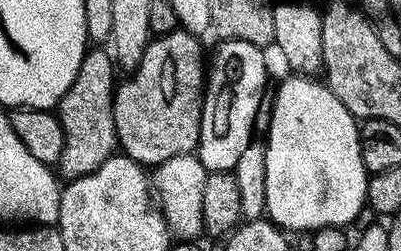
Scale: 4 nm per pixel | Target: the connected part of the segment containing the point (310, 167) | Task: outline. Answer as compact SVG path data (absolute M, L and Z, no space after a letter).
M291 74L288 80L278 81L272 122L265 135L266 219L279 228L291 232L313 234L318 228L343 228L358 221L361 210L367 203L369 173L361 162L359 124L354 116L337 102L327 88L307 74Z

